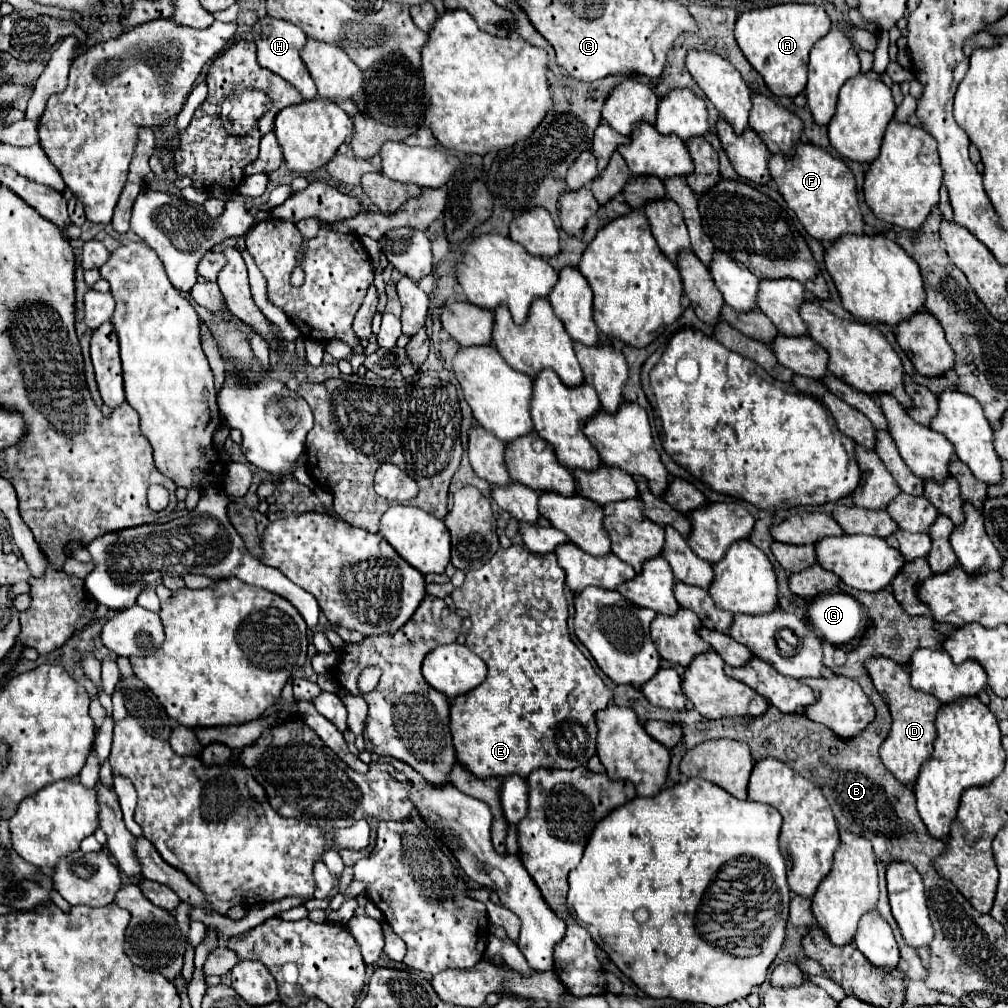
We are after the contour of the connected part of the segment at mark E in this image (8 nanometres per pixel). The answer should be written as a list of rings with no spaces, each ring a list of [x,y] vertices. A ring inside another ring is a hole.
[[[513,543],[509,549],[499,547],[499,551],[479,569],[467,571],[465,583],[455,589],[451,593],[451,599],[455,603],[455,607],[459,611],[465,611],[471,619],[471,631],[465,639],[465,647],[469,647],[475,655],[479,655],[489,673],[483,685],[475,687],[473,691],[459,695],[451,701],[451,733],[453,733],[453,745],[457,751],[457,761],[461,765],[465,765],[473,775],[485,779],[485,777],[505,777],[505,775],[519,775],[519,777],[527,777],[533,769],[539,767],[551,767],[551,769],[575,769],[581,765],[587,765],[587,761],[595,755],[597,749],[597,723],[595,723],[595,713],[605,709],[609,705],[609,701],[613,699],[613,691],[603,683],[603,679],[595,673],[595,669],[591,667],[589,659],[577,649],[577,645],[571,641],[569,637],[569,629],[567,629],[567,599],[563,593],[565,587],[565,571],[563,567],[559,567],[555,553],[547,553],[547,555],[535,555],[531,551],[527,551],[527,547]]]

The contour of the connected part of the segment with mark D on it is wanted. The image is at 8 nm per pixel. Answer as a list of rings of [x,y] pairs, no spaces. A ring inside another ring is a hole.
[[[873,657],[865,661],[865,667],[873,679],[875,689],[879,691],[879,695],[885,699],[887,707],[891,709],[891,731],[885,739],[885,743],[879,749],[881,761],[883,765],[905,785],[913,785],[921,765],[931,757],[933,753],[933,743],[937,737],[935,731],[935,715],[941,709],[943,703],[939,703],[939,699],[935,699],[929,693],[923,691],[915,691],[909,683],[909,673],[905,671],[905,667],[897,665],[895,661],[887,659],[887,657]]]

